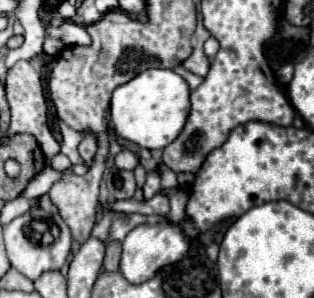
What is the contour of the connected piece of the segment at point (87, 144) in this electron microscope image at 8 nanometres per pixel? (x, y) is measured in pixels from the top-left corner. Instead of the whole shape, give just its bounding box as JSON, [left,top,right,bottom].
[80,133,98,167]

